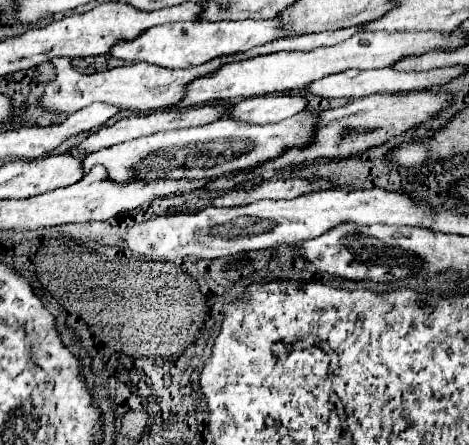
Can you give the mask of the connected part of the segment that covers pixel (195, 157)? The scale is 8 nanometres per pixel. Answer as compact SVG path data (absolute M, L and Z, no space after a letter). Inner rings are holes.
M307 108L277 124L251 126L233 120L217 120L197 128L157 132L145 138L121 142L105 150L97 150L83 158L83 174L87 174L95 164L105 166L109 178L115 182L129 182L129 178L211 178L227 174L233 170L255 166L263 160L279 156L291 146L305 146L311 142L313 114L321 110Z

